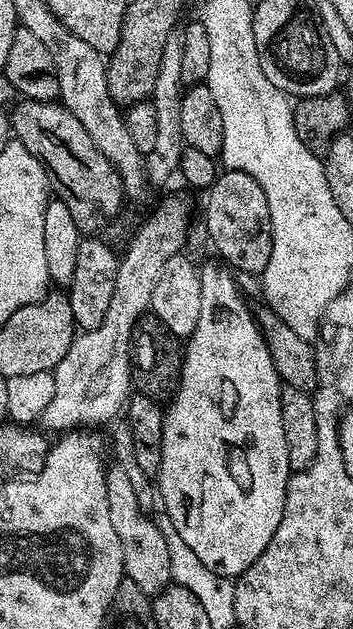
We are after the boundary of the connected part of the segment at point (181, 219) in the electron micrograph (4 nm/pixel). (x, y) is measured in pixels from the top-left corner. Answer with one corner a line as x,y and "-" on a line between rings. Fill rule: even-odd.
170,196
139,226
138,233
131,238
126,253
123,251
118,261
116,286
112,289
104,322
95,328
79,331
72,346
68,346
68,354
60,358
53,370
56,390
40,421
47,433
65,434
83,426
106,424
117,412
119,415
123,411
132,392
130,349
134,342
134,330
150,312
152,290
156,290
164,262
185,249
186,232
191,221
189,206

